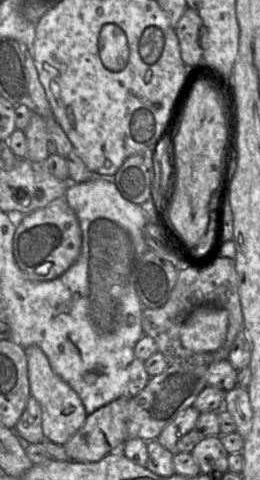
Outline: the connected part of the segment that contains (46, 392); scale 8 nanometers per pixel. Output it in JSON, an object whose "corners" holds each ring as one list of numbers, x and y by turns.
{"corners":[[32,345,25,349,31,395,42,409,42,429,47,440,64,445,83,426,87,417,85,406,76,391,52,369,43,350]]}

